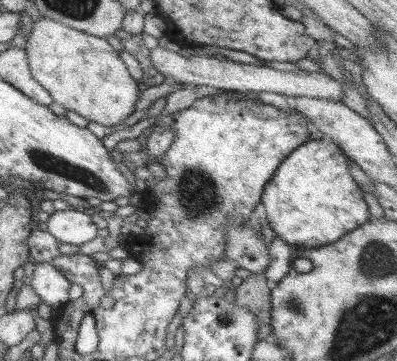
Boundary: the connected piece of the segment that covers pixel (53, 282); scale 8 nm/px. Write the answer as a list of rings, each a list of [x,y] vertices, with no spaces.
[[[52,263],[35,264],[31,286],[34,293],[40,297],[41,303],[46,303],[52,308],[63,307],[69,302],[70,285],[65,274]]]

